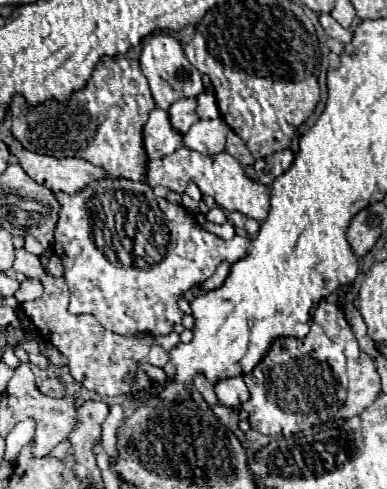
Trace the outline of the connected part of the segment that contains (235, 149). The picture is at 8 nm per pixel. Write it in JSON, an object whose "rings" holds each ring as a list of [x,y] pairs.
{"rings":[[[228,132],[228,138],[226,138],[226,152],[232,154],[232,156],[242,164],[242,166],[254,164],[254,158],[252,158],[252,154],[248,152],[244,140],[238,138],[234,132]]]}

